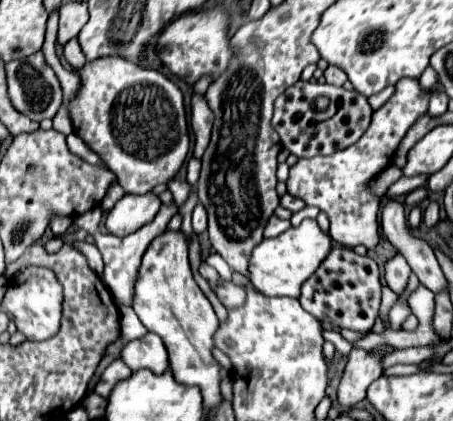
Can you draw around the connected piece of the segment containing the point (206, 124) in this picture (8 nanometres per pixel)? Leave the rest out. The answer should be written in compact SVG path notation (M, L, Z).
M192 94L192 110L190 110L190 124L194 132L194 156L202 158L202 152L206 150L206 144L210 142L212 132L212 112L206 104L206 98L200 94Z

